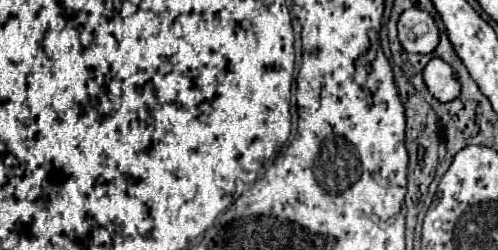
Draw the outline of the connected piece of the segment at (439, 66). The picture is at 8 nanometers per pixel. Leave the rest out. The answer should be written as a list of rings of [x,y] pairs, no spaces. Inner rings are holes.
[[[432,58],[424,66],[424,84],[438,102],[452,102],[460,94],[460,82],[450,64],[442,58]]]

